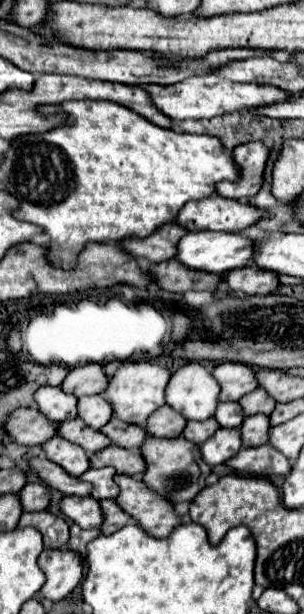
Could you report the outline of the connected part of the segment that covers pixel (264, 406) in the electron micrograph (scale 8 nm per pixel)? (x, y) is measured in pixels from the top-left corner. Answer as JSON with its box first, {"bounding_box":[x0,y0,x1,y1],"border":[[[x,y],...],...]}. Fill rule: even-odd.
{"bounding_box":[239,387,275,415],"border":[[[259,387],[259,389],[243,395],[239,399],[239,405],[243,407],[243,413],[245,415],[255,415],[255,413],[271,415],[271,411],[275,407],[275,401],[269,397],[269,393],[263,387]]]}

